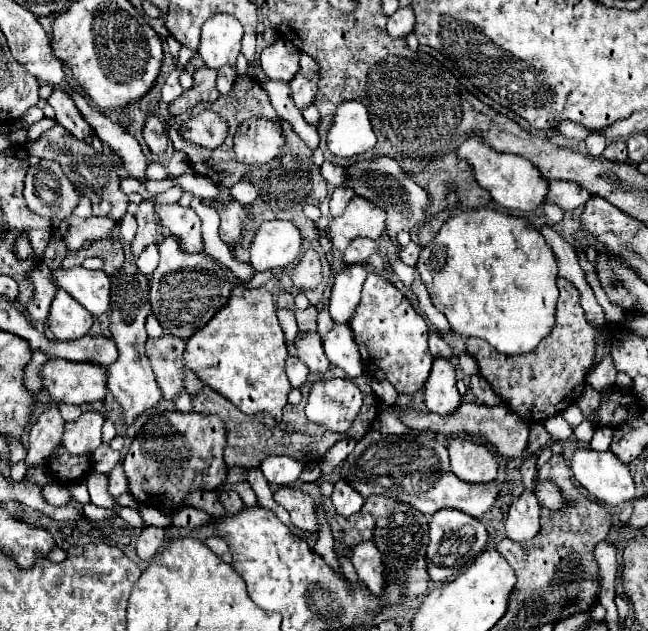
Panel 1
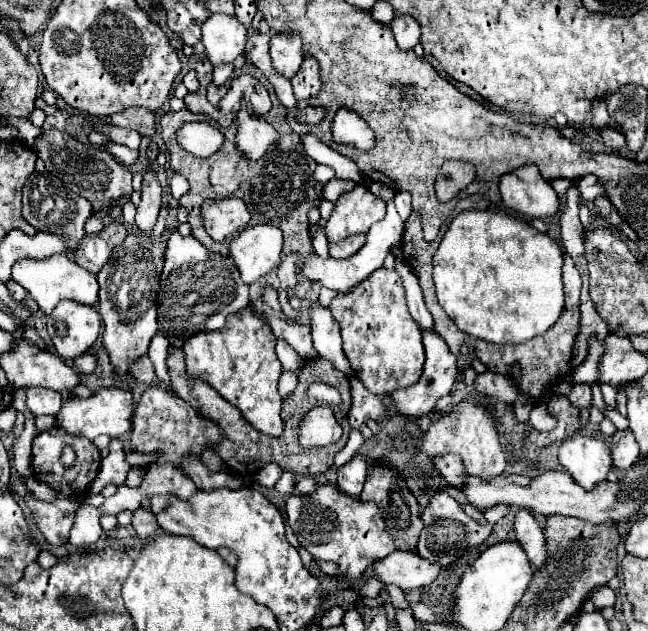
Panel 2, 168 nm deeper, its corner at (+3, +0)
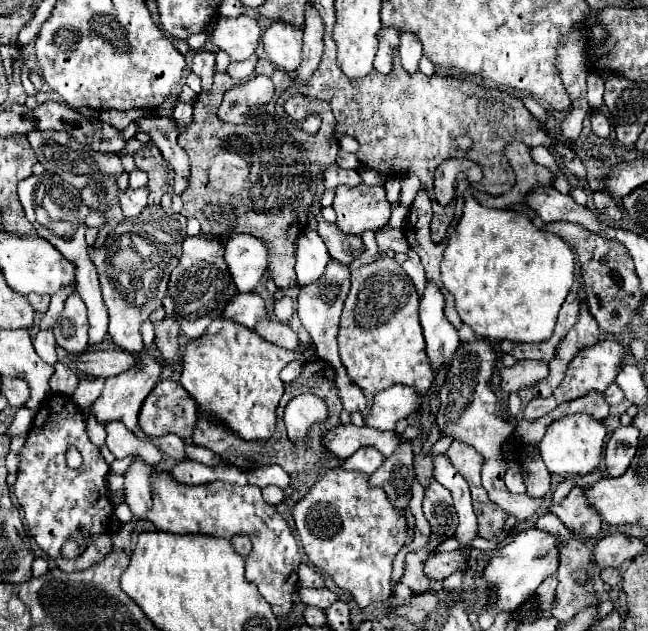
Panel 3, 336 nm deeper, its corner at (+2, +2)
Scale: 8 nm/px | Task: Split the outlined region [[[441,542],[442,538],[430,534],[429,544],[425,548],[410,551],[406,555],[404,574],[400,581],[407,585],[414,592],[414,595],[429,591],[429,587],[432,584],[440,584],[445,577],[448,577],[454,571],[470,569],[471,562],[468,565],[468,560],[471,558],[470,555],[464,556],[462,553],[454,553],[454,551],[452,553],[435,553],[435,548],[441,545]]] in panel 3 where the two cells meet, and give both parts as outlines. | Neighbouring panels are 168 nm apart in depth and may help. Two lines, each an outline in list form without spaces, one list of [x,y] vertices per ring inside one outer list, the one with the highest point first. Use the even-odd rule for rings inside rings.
[[[430,534],[429,544],[425,548],[410,551],[406,555],[404,574],[400,581],[407,585],[414,592],[414,595],[427,592],[432,586],[430,578],[424,575],[423,565],[429,555],[433,554],[435,548],[441,545],[441,542],[442,538]]]
[[[434,551],[433,554],[430,554],[428,559],[424,561],[424,575],[425,577],[430,578],[432,584],[440,584],[445,577],[448,577],[448,575],[454,573],[454,571],[469,570],[471,567],[471,562],[470,565],[468,565],[468,560],[470,558],[470,555],[464,556],[462,553],[454,553],[454,551],[452,551],[452,553],[435,553]]]

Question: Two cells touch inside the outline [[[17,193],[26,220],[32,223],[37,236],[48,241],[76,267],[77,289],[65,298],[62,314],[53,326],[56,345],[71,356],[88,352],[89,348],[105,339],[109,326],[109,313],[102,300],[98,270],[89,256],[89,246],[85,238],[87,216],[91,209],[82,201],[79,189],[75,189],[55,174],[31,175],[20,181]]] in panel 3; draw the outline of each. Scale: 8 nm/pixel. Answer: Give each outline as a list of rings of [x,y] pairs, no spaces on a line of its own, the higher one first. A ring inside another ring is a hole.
[[[40,174],[31,175],[17,185],[17,193],[23,207],[26,220],[32,223],[37,236],[48,241],[57,251],[60,251],[65,259],[76,267],[76,281],[78,295],[88,308],[89,343],[96,346],[107,335],[109,326],[109,313],[102,300],[99,285],[99,275],[96,265],[89,256],[89,246],[85,234],[87,233],[87,216],[91,209],[84,204],[80,197],[80,190],[68,184],[59,175]]]
[[[78,292],[65,298],[62,314],[53,326],[53,334],[58,347],[65,349],[71,356],[88,352],[89,343],[88,308]]]

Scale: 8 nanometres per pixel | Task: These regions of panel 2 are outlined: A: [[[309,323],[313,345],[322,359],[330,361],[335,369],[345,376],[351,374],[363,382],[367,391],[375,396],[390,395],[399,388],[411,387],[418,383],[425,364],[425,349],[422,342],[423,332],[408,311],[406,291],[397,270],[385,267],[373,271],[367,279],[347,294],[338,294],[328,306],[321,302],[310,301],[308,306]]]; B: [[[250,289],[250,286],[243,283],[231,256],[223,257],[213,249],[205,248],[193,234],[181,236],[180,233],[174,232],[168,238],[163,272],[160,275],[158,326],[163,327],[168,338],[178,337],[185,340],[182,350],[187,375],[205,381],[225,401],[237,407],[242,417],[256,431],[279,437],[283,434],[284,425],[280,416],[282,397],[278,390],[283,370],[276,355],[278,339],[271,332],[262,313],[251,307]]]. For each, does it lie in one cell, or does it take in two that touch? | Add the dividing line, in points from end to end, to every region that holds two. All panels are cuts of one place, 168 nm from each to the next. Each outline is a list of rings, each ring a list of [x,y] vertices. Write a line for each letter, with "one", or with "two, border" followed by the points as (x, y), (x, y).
A: two, border (328, 305), (332, 317), (338, 323), (342, 351), (353, 373)
B: two, border (250, 307), (248, 306), (231, 313), (220, 328), (196, 332), (185, 340)

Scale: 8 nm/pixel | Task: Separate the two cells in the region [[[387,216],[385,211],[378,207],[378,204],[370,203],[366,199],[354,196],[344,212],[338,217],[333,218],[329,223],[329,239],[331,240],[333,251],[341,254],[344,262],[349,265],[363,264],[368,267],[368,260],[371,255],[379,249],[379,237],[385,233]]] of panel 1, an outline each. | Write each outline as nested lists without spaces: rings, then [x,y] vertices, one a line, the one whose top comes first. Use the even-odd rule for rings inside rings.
[[[354,196],[344,212],[329,223],[329,239],[333,251],[344,252],[348,244],[357,238],[374,238],[378,240],[385,233],[387,216],[378,204]]]
[[[374,238],[353,239],[341,256],[349,265],[363,264],[368,267],[370,256],[376,253],[376,249],[379,249],[378,243],[378,240],[374,240]]]

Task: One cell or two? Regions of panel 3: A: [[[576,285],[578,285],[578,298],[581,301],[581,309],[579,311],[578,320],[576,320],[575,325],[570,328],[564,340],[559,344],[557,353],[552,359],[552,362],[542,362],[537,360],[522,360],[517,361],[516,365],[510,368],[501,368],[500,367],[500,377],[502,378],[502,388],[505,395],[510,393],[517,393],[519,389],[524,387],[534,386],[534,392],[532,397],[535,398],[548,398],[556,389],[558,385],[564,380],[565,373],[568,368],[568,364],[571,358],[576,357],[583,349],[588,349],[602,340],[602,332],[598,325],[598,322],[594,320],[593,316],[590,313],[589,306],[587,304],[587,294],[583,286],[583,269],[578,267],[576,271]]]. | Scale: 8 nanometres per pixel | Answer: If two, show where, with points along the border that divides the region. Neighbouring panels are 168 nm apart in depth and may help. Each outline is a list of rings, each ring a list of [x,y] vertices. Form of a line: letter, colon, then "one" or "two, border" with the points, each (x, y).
A: two, border (547, 362), (547, 377), (540, 380), (534, 386)

